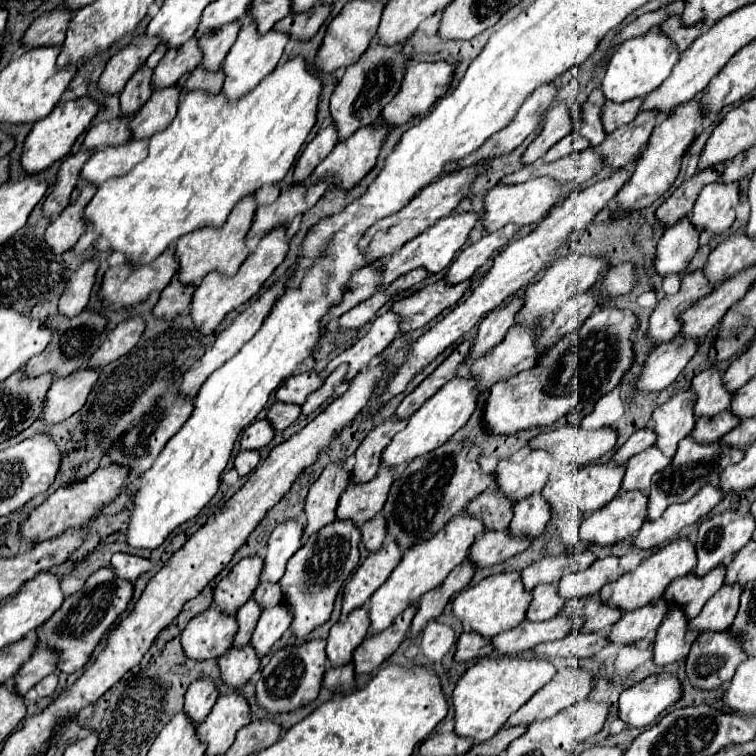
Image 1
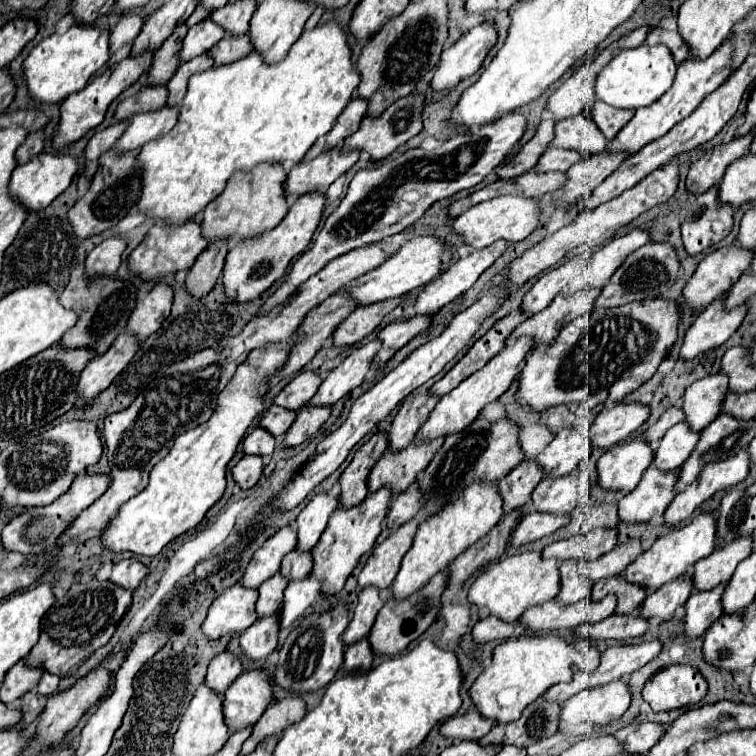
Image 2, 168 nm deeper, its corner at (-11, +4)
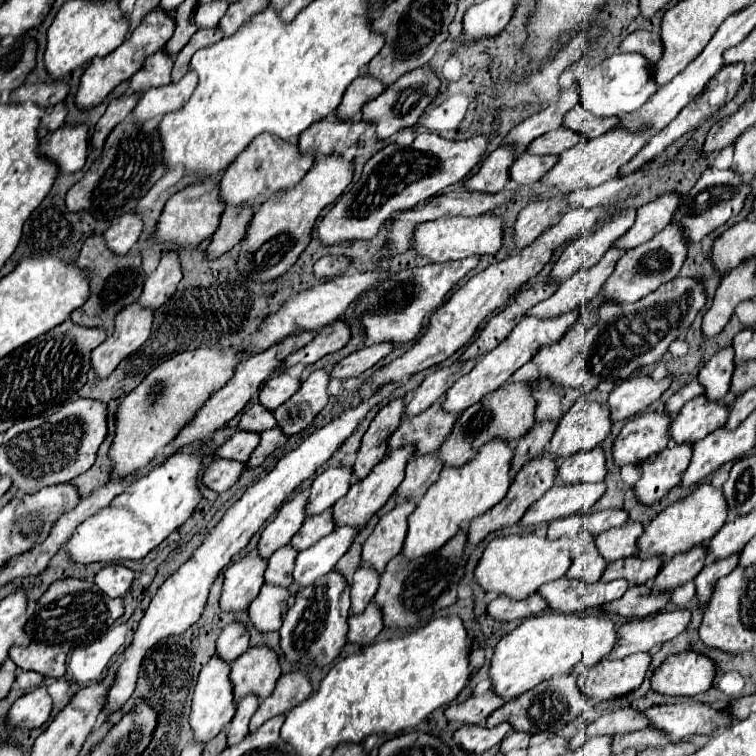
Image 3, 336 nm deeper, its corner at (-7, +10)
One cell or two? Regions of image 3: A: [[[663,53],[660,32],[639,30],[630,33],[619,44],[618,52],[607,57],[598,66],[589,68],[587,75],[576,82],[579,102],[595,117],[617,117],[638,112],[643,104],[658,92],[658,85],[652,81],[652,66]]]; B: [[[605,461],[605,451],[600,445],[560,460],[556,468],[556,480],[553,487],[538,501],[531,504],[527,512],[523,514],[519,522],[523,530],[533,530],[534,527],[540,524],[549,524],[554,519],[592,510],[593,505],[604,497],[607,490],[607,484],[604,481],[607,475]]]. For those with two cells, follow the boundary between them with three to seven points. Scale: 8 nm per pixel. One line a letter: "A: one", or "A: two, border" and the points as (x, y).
A: two, border (618, 52), (640, 53), (651, 66)
B: two, border (603, 480), (579, 482), (555, 484)

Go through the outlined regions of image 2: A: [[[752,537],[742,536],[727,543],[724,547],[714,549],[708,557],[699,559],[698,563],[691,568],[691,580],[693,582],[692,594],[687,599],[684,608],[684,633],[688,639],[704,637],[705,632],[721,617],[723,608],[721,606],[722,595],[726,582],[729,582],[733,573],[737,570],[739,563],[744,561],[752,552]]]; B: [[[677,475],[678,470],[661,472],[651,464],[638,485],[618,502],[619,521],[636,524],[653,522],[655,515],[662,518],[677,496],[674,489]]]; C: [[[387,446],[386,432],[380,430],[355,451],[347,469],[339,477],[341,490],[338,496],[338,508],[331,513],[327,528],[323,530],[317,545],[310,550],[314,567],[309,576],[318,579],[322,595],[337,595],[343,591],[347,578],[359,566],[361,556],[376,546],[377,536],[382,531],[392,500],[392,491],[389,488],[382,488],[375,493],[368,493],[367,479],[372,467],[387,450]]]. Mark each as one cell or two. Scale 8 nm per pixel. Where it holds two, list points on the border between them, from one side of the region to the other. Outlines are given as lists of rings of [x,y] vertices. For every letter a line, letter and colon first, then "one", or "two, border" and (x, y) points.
A: two, border (725, 584), (719, 583), (709, 590), (692, 592)
B: one
C: two, border (368, 493), (364, 499), (354, 506), (345, 509), (338, 508)

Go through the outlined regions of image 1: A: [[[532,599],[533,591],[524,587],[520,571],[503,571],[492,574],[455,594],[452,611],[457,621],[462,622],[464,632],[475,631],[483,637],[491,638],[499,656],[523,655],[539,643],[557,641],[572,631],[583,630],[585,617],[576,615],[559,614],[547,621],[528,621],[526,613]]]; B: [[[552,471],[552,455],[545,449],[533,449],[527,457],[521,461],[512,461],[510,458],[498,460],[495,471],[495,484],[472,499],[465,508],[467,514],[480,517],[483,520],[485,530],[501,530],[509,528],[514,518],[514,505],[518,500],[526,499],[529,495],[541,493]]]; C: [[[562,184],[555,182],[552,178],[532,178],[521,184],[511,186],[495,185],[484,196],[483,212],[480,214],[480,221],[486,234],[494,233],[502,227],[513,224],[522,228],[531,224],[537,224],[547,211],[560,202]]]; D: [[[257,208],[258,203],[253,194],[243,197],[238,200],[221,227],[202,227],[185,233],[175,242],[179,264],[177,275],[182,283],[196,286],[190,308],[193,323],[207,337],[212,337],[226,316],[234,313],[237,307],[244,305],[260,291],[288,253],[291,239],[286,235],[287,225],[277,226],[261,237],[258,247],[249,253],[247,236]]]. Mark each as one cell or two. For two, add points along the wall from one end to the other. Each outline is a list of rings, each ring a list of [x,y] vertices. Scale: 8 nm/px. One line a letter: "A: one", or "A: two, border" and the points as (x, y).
A: two, border (525, 619), (512, 628), (501, 631), (491, 638)
B: two, border (494, 484), (504, 493), (514, 502)
C: one
D: two, border (249, 253), (233, 274), (226, 275), (219, 270), (211, 270), (196, 286)

